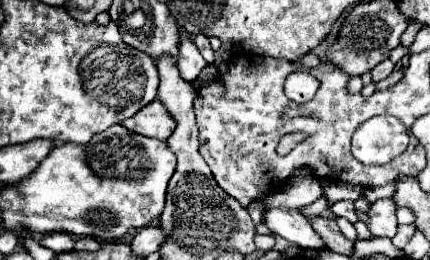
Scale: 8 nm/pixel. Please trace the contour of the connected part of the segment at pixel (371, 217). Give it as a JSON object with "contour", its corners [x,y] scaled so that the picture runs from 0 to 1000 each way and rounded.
{"contour":[[[912,765],[870,773],[856,804],[856,881],[870,912],[916,912],[921,896],[921,788]]]}

